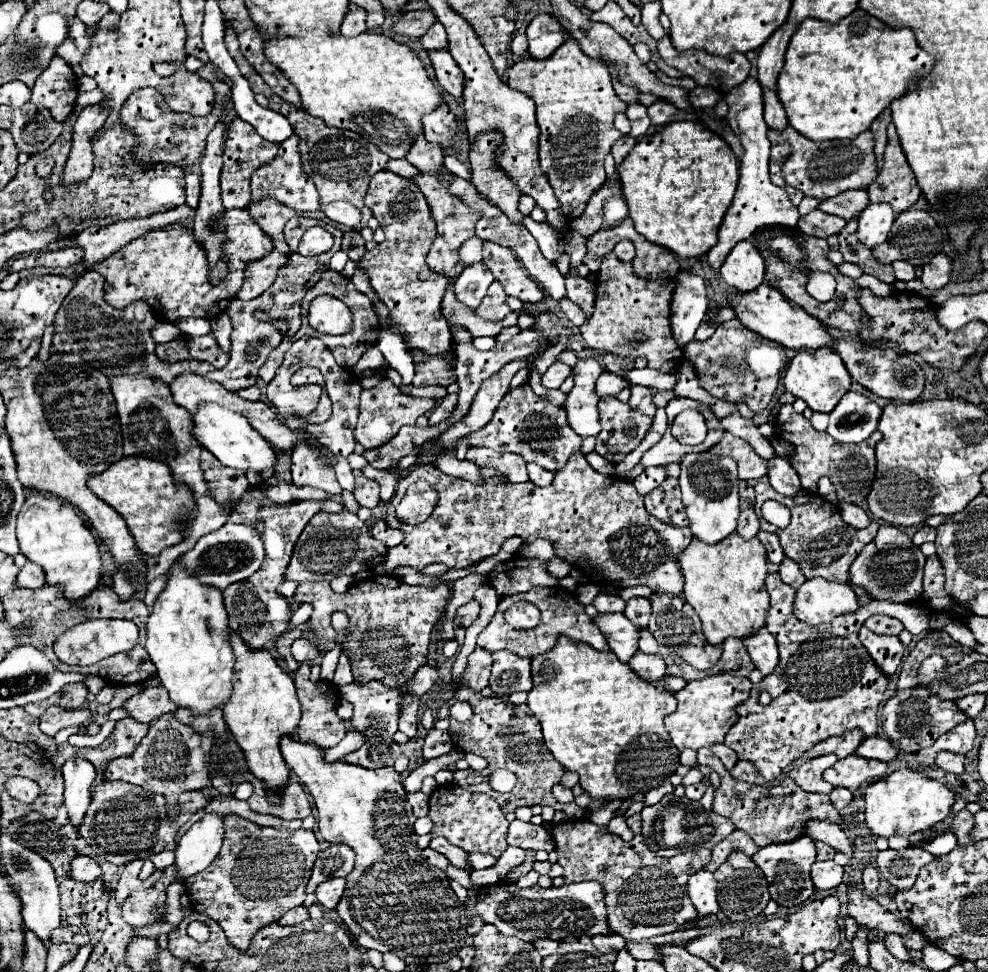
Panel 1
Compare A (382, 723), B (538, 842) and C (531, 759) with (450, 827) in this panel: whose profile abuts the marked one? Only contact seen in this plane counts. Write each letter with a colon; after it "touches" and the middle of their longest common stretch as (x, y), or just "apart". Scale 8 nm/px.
A: apart
B: touches (506, 835)
C: touches (481, 793)

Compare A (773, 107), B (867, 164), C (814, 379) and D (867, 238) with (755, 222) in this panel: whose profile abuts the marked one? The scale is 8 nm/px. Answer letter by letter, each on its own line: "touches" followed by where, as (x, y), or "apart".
A: touches (763, 110)
B: touches (767, 136)
C: apart
D: apart

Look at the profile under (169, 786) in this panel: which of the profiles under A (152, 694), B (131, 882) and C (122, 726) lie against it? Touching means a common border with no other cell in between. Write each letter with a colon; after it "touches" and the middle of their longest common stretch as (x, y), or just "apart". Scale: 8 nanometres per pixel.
A: touches (160, 716)
B: apart
C: touches (128, 754)

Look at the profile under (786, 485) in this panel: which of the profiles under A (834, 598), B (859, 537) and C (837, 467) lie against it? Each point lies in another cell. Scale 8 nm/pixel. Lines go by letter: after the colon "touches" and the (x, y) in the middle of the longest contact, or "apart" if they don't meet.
A: apart
B: touches (780, 492)
C: touches (792, 466)

